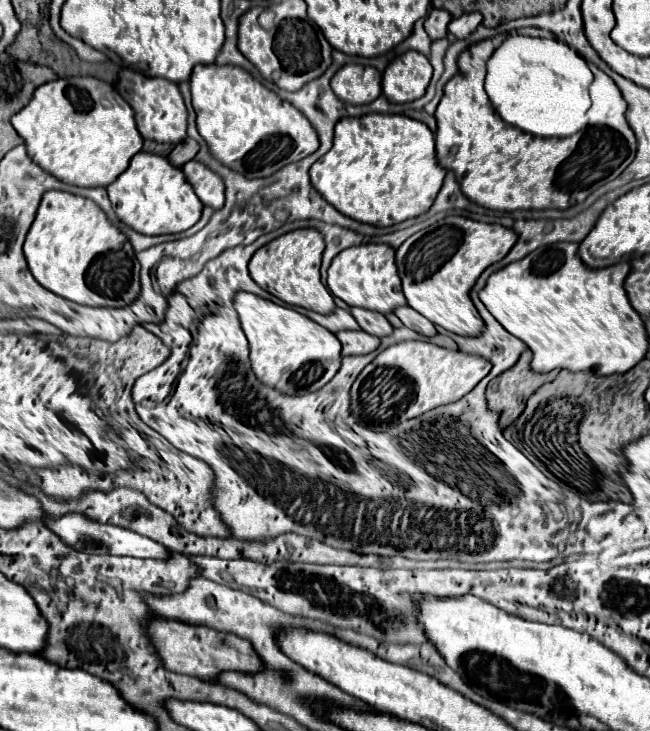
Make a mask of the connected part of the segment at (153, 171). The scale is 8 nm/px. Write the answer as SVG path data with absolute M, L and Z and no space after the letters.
M138 152L124 174L108 188L110 202L122 222L146 236L176 234L192 228L202 216L200 198L192 192L184 172L168 162L168 158L148 152Z

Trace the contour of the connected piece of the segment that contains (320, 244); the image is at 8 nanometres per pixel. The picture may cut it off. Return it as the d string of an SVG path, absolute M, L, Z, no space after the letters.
M312 228L294 230L284 236L278 236L270 244L262 246L250 260L250 276L252 280L270 292L272 296L280 298L290 306L300 306L306 310L314 310L318 314L330 314L334 306L334 296L320 280L320 260L324 252L324 240L320 232Z

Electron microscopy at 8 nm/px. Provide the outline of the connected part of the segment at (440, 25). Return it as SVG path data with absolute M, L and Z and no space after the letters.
M434 8L434 10L428 14L426 22L424 22L428 36L430 36L432 40L444 38L444 36L448 34L448 24L450 24L450 20L452 20L450 12L446 12L446 10L436 10L436 8Z

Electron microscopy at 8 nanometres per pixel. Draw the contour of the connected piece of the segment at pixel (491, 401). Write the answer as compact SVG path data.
M524 350L520 360L510 370L506 370L488 384L486 390L488 408L500 414L498 424L502 430L506 430L522 414L522 410L526 408L526 400L542 384L554 380L558 374L558 370L552 370L548 374L536 374L530 370L530 360L532 352Z

